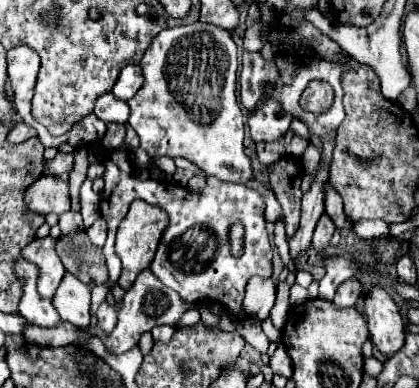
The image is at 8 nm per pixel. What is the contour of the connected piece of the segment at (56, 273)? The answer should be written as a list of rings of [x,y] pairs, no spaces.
[[[53,236],[35,238],[21,250],[21,256],[25,260],[29,260],[41,268],[37,290],[43,298],[53,298],[57,286],[61,284],[61,280],[65,276],[65,266],[61,264],[61,260],[55,252],[55,244],[57,244],[57,240]]]

